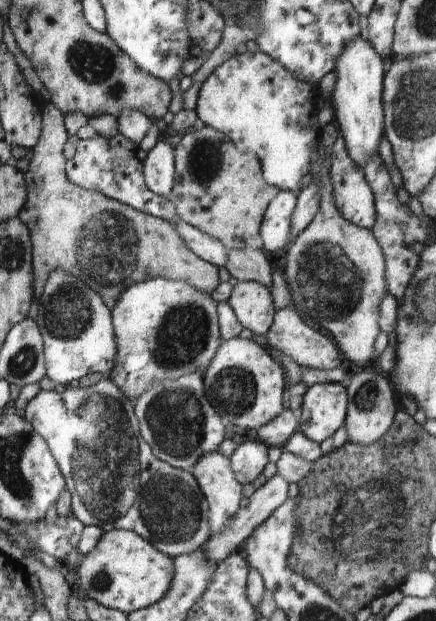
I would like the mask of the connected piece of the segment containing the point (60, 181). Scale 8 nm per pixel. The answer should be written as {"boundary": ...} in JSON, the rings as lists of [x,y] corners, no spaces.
{"boundary":[[[52,102],[44,103],[44,138],[40,138],[40,146],[36,146],[34,157],[29,162],[29,169],[24,176],[27,183],[27,200],[22,210],[18,213],[18,218],[26,225],[32,226],[32,262],[35,263],[35,297],[38,302],[43,296],[44,285],[55,270],[63,269],[66,273],[76,276],[78,272],[78,260],[76,260],[76,250],[78,250],[78,232],[84,228],[88,220],[88,232],[91,241],[88,243],[88,278],[86,285],[95,290],[102,298],[107,307],[112,310],[119,304],[122,294],[134,284],[146,281],[149,278],[162,277],[175,281],[184,281],[190,286],[211,294],[216,290],[218,283],[218,267],[202,260],[192,252],[174,227],[168,220],[134,210],[131,206],[122,204],[117,200],[109,199],[98,191],[85,189],[72,184],[65,175],[65,154],[63,148],[66,144],[66,130],[64,130],[64,112],[53,105]]]}

